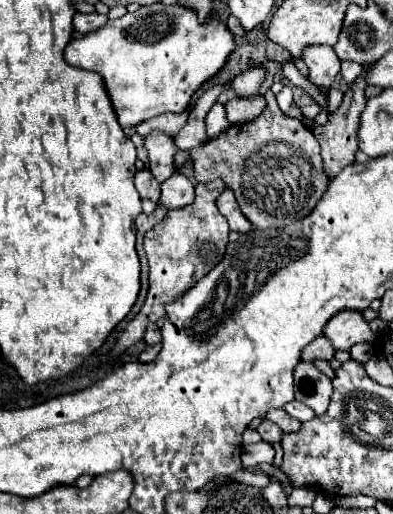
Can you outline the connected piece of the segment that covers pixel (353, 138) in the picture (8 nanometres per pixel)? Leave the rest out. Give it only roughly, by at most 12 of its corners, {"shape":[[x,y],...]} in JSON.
{"shape":[[365,71],[325,127],[315,125],[325,173],[355,163]]}

